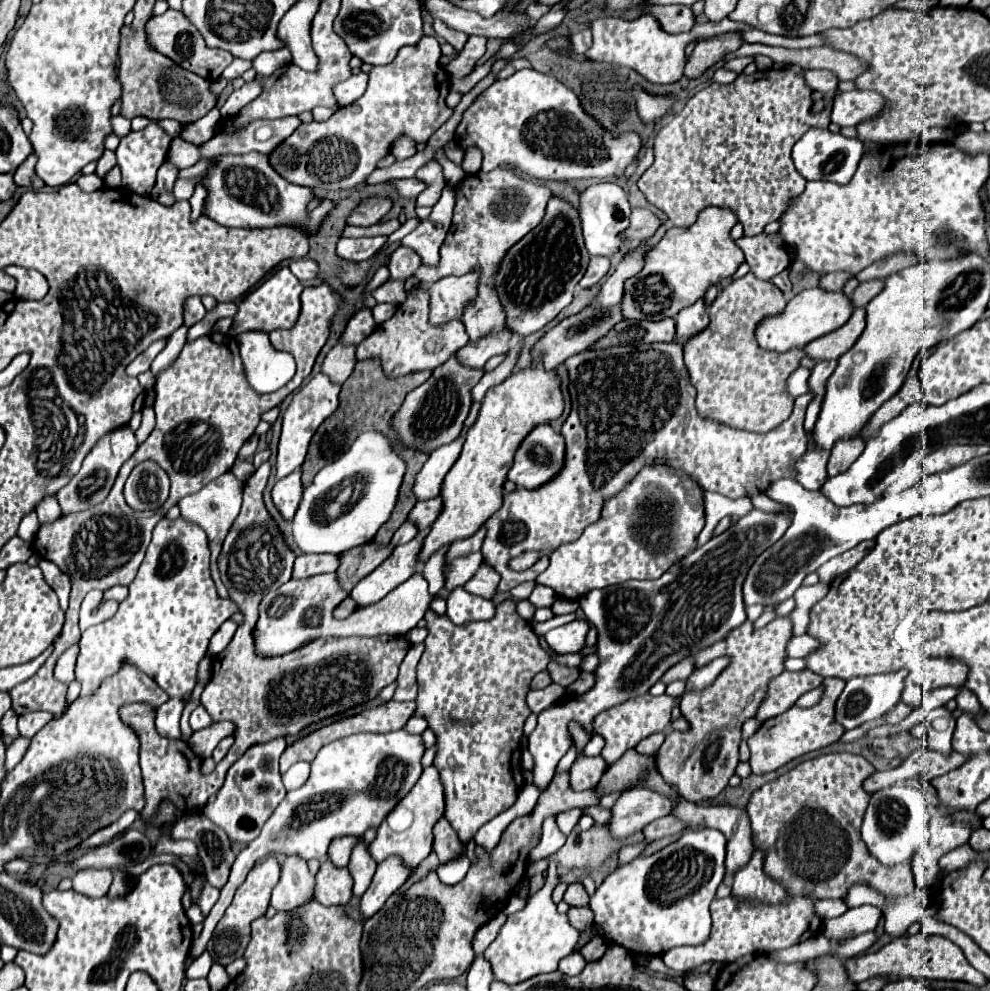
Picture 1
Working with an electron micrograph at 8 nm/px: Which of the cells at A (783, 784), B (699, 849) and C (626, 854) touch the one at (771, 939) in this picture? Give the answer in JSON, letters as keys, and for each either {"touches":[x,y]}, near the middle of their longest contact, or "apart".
{"A":{"touches":[803,895]},"B":{"touches":[703,942]},"C":"apart"}

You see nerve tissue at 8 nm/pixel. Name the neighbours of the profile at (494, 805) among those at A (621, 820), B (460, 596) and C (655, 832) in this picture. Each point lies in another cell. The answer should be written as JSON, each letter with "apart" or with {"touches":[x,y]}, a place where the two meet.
{"A":"apart","B":{"touches":[470,620]},"C":"apart"}

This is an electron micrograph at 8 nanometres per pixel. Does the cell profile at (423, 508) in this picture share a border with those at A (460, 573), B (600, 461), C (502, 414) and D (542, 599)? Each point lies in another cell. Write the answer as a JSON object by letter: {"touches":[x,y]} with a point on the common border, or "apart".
{"A":"apart","B":"apart","C":{"touches":[439,512]},"D":"apart"}

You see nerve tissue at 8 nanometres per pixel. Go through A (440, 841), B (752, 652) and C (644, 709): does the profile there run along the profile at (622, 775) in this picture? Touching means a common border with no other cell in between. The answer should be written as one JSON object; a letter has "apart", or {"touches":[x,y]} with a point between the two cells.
{"A":"apart","B":{"touches":[663,778]},"C":{"touches":[621,756]}}

